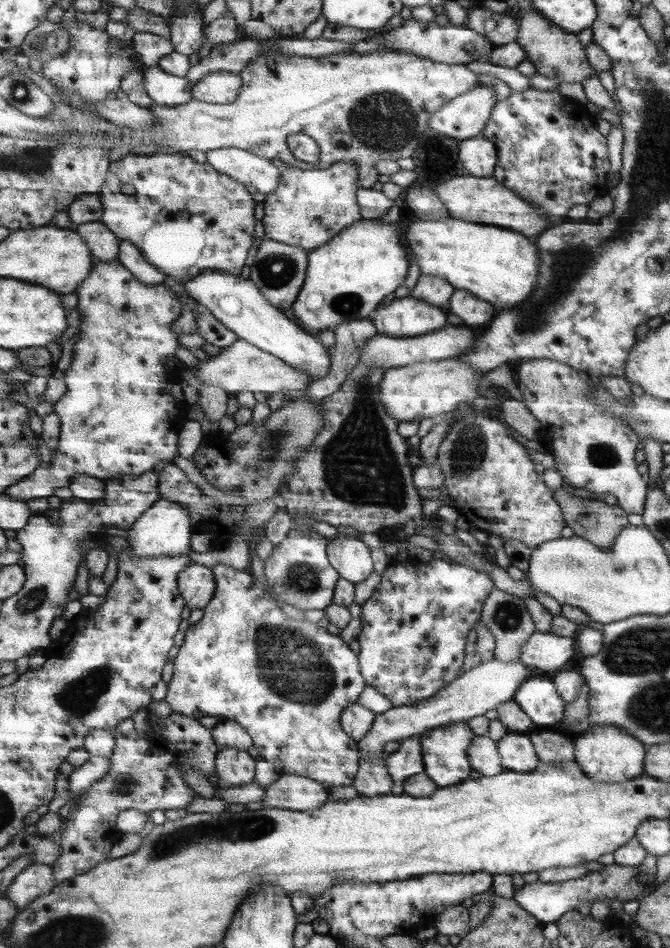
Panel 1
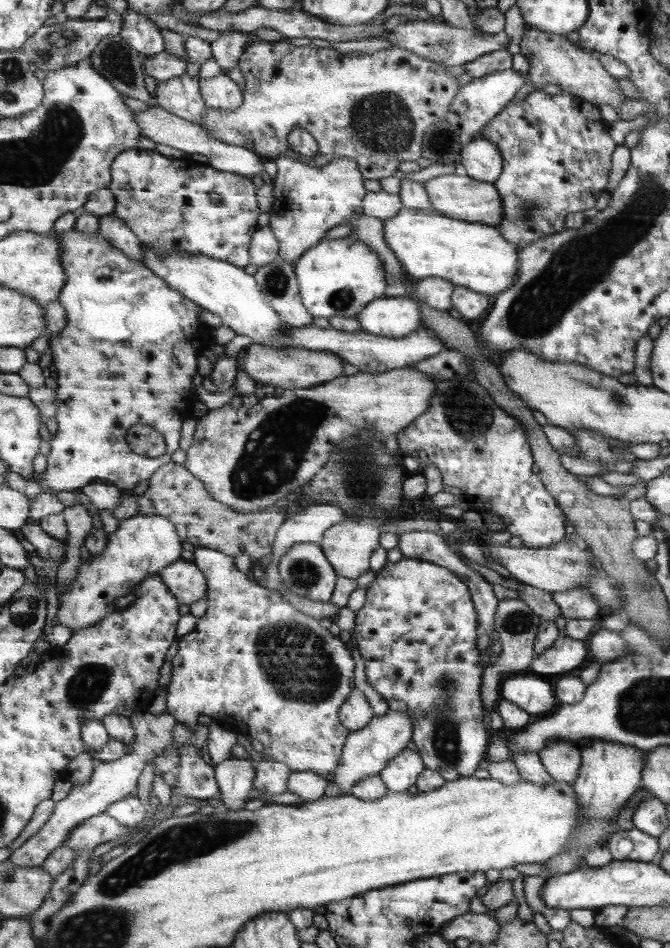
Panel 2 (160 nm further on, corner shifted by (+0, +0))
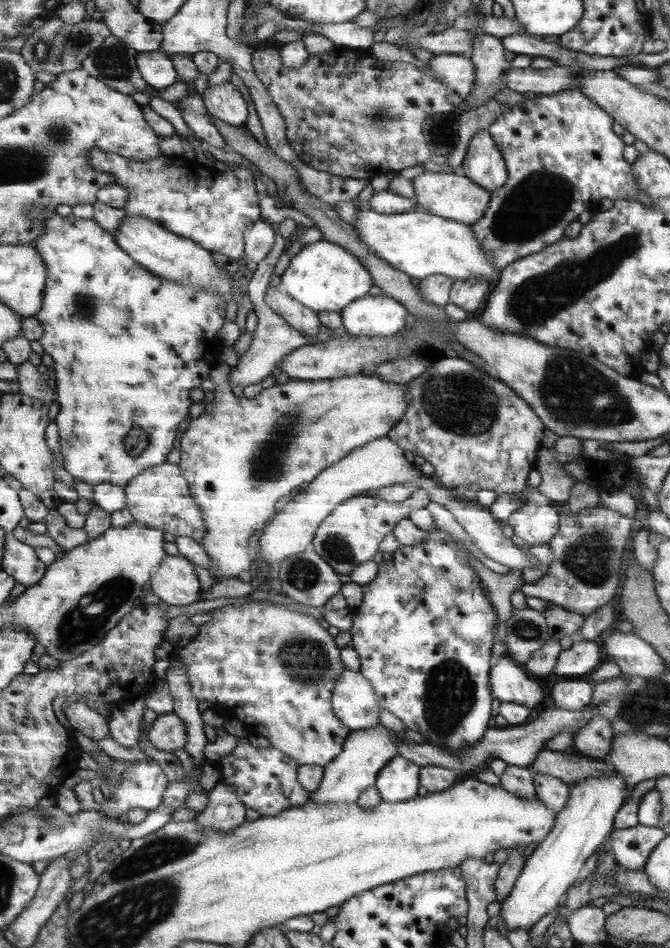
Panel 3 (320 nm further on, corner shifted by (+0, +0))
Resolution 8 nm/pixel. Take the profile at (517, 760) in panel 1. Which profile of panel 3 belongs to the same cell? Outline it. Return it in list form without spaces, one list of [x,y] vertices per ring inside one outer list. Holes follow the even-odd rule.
[[[532,765],[529,767],[529,770],[534,774],[538,798],[551,811],[555,811],[559,815],[567,807],[570,786],[560,778],[534,772]]]

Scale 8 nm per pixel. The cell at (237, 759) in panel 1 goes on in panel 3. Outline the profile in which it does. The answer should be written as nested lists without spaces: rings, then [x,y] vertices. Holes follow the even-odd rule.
[[[224,780],[207,795],[208,805],[203,811],[199,811],[194,820],[205,828],[213,830],[237,830],[245,824],[247,807],[239,800],[236,790]]]

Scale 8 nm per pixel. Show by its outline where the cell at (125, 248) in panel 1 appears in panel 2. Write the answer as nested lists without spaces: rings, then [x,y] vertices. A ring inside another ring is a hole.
[[[114,213],[102,216],[100,218],[100,232],[117,248],[124,250],[130,259],[135,259],[144,264],[142,240],[129,225],[126,225],[125,220]]]

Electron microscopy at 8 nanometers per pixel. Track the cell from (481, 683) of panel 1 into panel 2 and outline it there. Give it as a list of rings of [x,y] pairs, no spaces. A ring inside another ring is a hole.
[[[391,709],[383,716],[375,715],[375,718],[362,728],[361,731],[351,732],[348,736],[345,748],[341,753],[341,760],[337,767],[332,783],[336,784],[342,792],[351,795],[358,782],[368,776],[380,774],[387,765],[397,758],[413,741],[414,724],[412,718],[404,712],[395,712]]]

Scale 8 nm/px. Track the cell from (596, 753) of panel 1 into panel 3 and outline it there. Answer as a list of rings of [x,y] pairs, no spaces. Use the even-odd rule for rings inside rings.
[[[614,770],[606,778],[583,779],[570,786],[567,807],[556,816],[554,829],[526,860],[511,894],[501,903],[499,925],[503,930],[525,930],[559,908],[567,891],[582,876],[583,862],[597,851],[611,833],[615,812],[624,801],[625,780]]]

